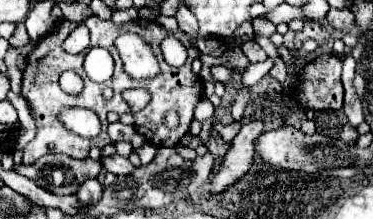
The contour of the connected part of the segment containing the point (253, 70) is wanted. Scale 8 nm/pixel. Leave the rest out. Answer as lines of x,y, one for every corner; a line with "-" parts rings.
268,57
264,62
249,63
249,65
241,72
242,84
251,87
258,83
269,73
273,63
274,60
270,57

